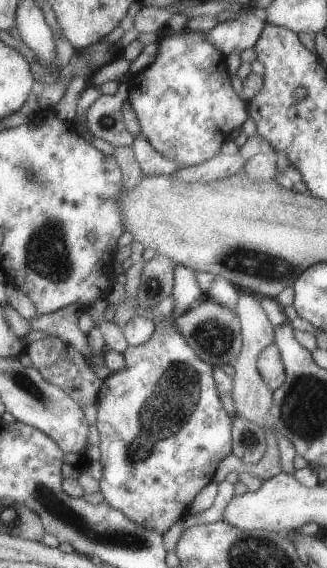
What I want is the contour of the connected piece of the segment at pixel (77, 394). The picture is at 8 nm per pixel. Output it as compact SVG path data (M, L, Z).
M48 335L44 339L26 347L26 352L32 359L33 365L42 372L42 375L51 384L64 389L80 405L85 406L87 403L98 403L105 379L94 373L94 370L87 362L86 356L75 345L67 343L61 337Z

